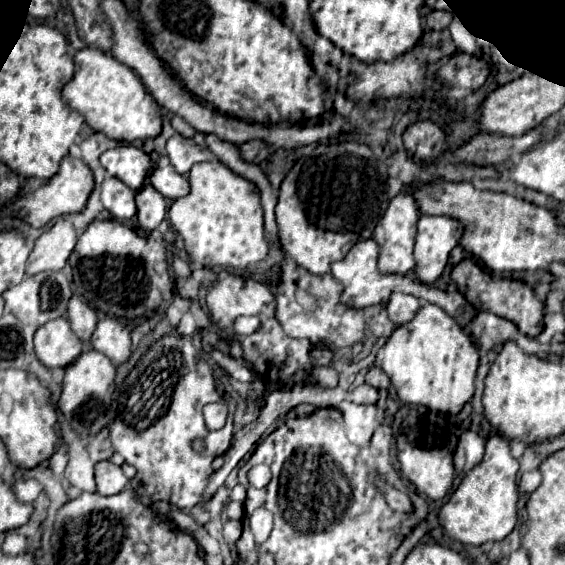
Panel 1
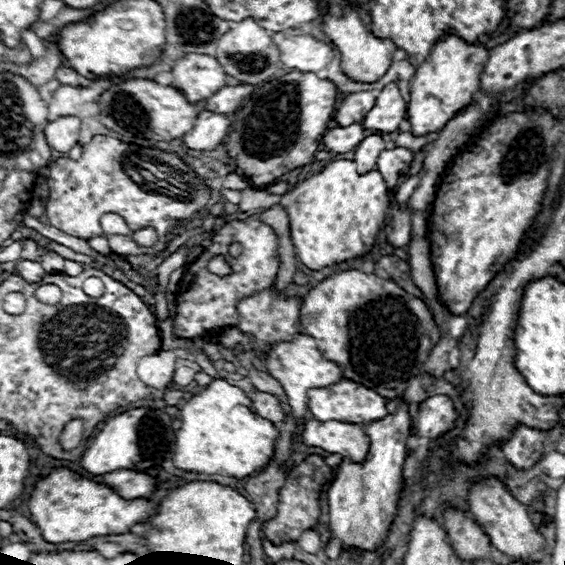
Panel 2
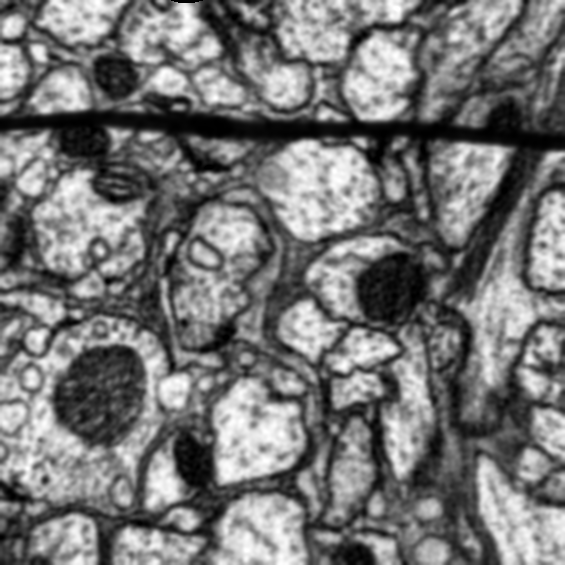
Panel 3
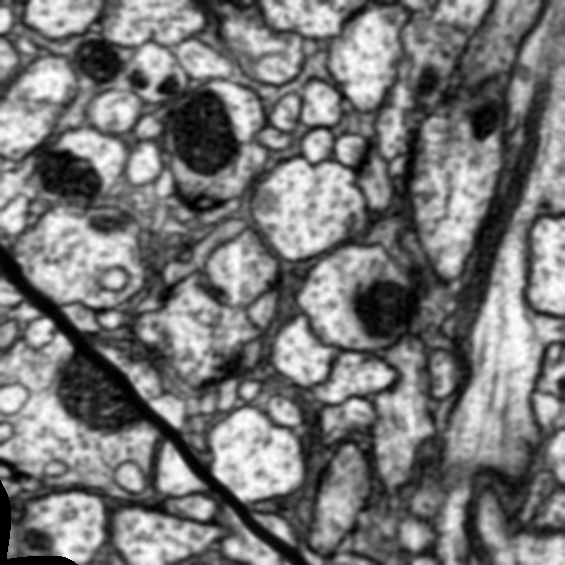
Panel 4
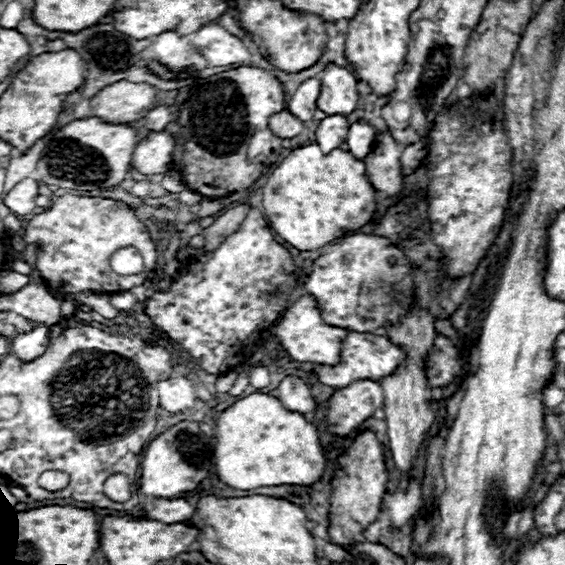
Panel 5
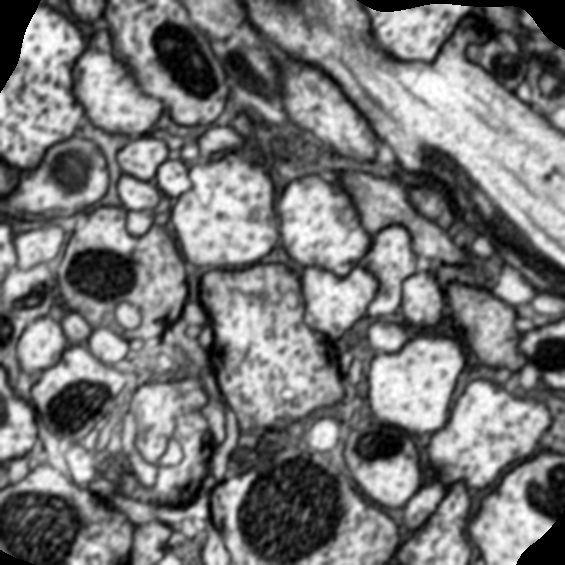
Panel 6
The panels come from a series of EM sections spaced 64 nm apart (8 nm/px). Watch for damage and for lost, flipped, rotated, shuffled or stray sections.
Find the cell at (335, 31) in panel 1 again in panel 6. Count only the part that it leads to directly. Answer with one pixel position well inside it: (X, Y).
(414, 14)

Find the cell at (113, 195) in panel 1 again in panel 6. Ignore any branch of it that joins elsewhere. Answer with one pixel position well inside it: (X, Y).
(136, 194)

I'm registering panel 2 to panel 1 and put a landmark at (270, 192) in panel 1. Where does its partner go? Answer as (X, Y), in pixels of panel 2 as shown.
(368, 262)

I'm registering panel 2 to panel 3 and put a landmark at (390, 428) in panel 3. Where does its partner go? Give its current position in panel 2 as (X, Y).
(347, 479)

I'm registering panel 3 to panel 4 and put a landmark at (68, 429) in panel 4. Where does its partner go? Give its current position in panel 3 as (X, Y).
(64, 448)

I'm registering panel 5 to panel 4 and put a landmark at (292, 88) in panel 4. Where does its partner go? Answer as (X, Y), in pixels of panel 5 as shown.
(314, 73)

